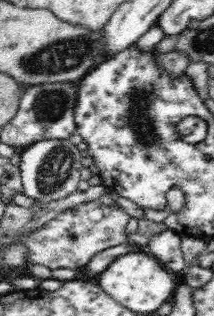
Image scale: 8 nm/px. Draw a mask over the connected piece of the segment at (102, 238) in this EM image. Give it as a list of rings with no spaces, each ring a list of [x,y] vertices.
[[[98,201],[70,208],[45,223],[34,234],[24,236],[24,241],[30,249],[29,261],[34,266],[37,264],[50,270],[58,268],[82,270],[86,268],[90,258],[101,250],[127,243],[125,228],[129,218],[126,211],[103,205],[103,203],[99,206]]]

